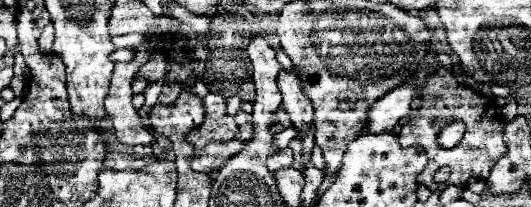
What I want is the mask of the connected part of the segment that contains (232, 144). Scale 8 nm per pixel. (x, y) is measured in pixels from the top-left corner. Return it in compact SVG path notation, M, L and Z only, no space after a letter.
M236 139L228 141L228 143L210 143L210 145L206 145L206 149L194 151L194 161L190 163L190 167L200 173L210 173L210 171L222 167L232 155L240 153L240 149L244 149L244 143L236 141Z

